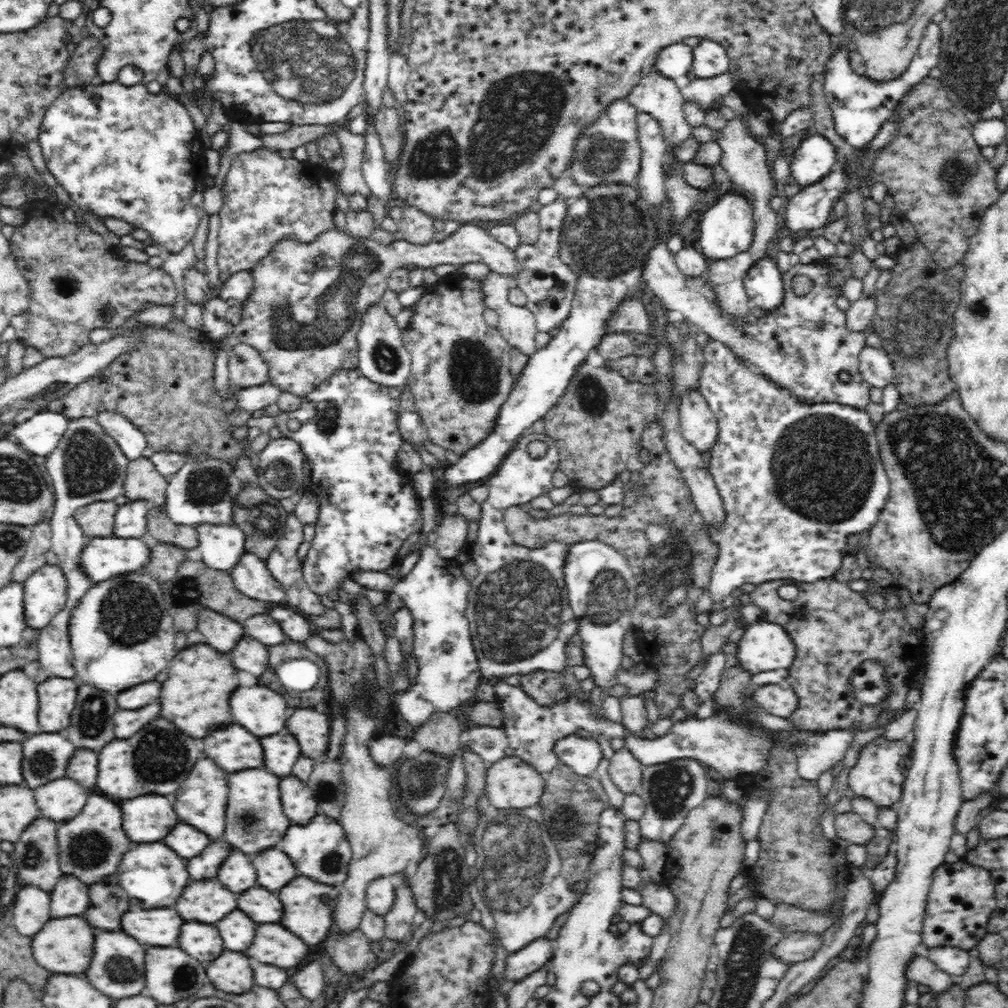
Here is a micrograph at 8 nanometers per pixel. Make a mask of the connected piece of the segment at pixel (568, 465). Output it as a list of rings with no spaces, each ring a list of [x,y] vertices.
[[[584,364],[568,384],[565,393],[558,402],[544,415],[545,434],[556,447],[559,471],[569,478],[572,487],[589,488],[599,491],[610,482],[616,481],[619,474],[629,470],[634,476],[645,465],[640,461],[641,434],[657,418],[658,399],[653,386],[639,381],[630,382],[619,372],[607,366],[594,367]]]

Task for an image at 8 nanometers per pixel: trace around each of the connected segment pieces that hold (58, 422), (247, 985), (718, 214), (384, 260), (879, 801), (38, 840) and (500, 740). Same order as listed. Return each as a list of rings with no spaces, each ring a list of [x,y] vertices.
[[[37,411],[23,424],[15,425],[10,436],[31,454],[48,456],[62,440],[70,422],[62,413]]]
[[[224,950],[224,954],[210,962],[208,978],[218,990],[226,990],[232,994],[240,994],[242,990],[248,992],[254,984],[250,958],[238,952]]]
[[[726,193],[714,196],[709,210],[700,220],[700,238],[696,243],[705,257],[722,260],[736,257],[736,254],[750,250],[754,238],[754,209],[746,195]]]
[[[464,223],[452,236],[446,237],[443,241],[436,242],[432,241],[430,244],[416,245],[404,240],[398,236],[395,237],[395,240],[388,244],[380,244],[377,241],[372,240],[372,238],[356,238],[355,236],[350,236],[346,230],[340,231],[328,230],[328,233],[320,234],[320,237],[316,238],[314,242],[297,242],[289,240],[284,240],[279,243],[272,250],[271,254],[268,254],[268,257],[265,257],[263,261],[259,263],[255,268],[256,270],[250,271],[253,274],[255,281],[254,292],[250,294],[250,298],[242,304],[242,316],[241,321],[235,326],[234,334],[236,338],[239,338],[240,343],[244,343],[254,347],[260,354],[263,360],[267,363],[269,368],[268,381],[274,386],[277,386],[281,392],[290,392],[290,394],[295,394],[296,396],[303,397],[305,394],[308,394],[315,386],[318,386],[321,382],[324,382],[324,379],[330,378],[338,369],[342,370],[352,370],[356,369],[358,366],[358,350],[359,342],[356,339],[356,336],[359,334],[360,324],[363,322],[363,315],[368,308],[372,305],[379,304],[380,298],[387,292],[388,285],[387,280],[391,276],[394,270],[399,268],[406,268],[406,266],[413,264],[420,268],[434,268],[439,264],[453,264],[462,266],[468,264],[469,262],[482,262],[488,267],[491,271],[496,274],[506,275],[508,278],[512,278],[515,275],[520,274],[520,262],[516,259],[516,254],[513,250],[510,250],[507,246],[504,246],[501,242],[498,242],[495,238],[490,236],[488,230],[478,228],[474,224]]]
[[[884,734],[878,736],[860,750],[856,766],[848,772],[848,787],[856,796],[869,798],[879,806],[895,805],[899,801],[909,752],[910,744],[907,741],[888,741]]]
[[[44,816],[36,818],[36,821],[20,835],[18,842],[14,843],[13,852],[9,853],[9,857],[18,868],[18,880],[22,884],[32,884],[46,892],[54,890],[58,878],[62,876],[60,864],[58,864],[57,825]]]
[[[476,725],[462,733],[465,748],[478,754],[487,765],[506,757],[509,740],[503,727]]]

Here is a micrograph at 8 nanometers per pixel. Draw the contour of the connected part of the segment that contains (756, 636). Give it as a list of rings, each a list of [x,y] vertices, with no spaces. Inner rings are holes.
[[[758,620],[750,623],[737,650],[738,661],[752,674],[790,669],[796,648],[787,630],[779,624]]]

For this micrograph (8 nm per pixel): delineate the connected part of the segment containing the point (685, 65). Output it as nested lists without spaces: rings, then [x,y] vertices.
[[[682,42],[664,47],[656,58],[653,70],[666,78],[678,80],[678,82],[684,81],[692,71],[692,48]]]

